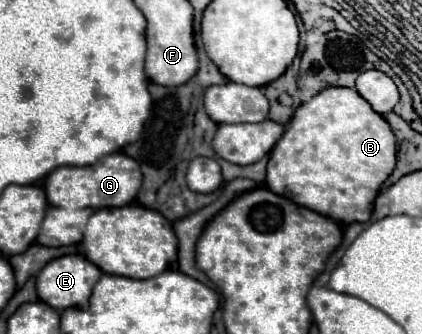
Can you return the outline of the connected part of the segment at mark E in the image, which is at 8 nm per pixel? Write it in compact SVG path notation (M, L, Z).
M64 255L52 259L36 277L38 297L54 309L88 305L88 297L100 269L82 255Z

